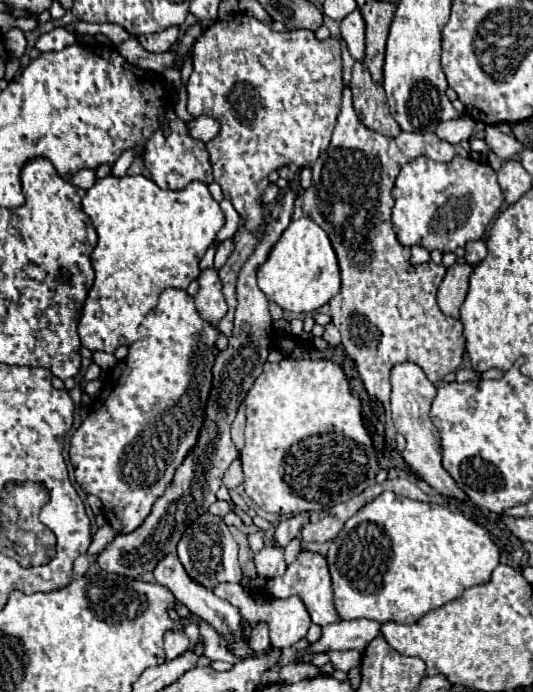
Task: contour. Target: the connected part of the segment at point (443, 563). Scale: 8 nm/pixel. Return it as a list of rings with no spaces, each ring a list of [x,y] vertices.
[[[383,492],[347,520],[329,546],[327,562],[333,578],[335,608],[341,620],[367,618],[381,624],[389,620],[411,624],[429,610],[459,598],[467,588],[485,584],[499,564],[499,548],[485,528],[465,518],[461,512],[453,512],[445,504],[419,502]]]

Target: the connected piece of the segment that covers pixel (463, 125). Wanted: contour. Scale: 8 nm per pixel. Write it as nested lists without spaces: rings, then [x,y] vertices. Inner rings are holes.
[[[465,114],[465,118],[455,118],[449,122],[441,122],[437,126],[437,136],[447,140],[449,144],[459,144],[461,140],[469,140],[475,132],[483,130],[485,124],[483,122],[475,122],[471,116]]]

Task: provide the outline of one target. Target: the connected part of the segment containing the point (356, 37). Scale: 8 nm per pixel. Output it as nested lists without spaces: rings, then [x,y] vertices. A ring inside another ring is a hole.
[[[359,8],[341,20],[341,36],[347,42],[351,56],[361,62],[365,58],[365,22]]]

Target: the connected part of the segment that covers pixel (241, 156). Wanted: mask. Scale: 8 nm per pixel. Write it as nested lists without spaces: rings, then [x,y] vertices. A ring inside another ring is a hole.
[[[243,12],[233,14],[233,18],[227,20],[227,22],[217,20],[213,26],[209,26],[209,28],[197,38],[197,44],[195,44],[195,48],[193,48],[193,74],[191,74],[189,82],[187,82],[187,92],[189,92],[187,112],[191,112],[193,116],[203,116],[203,114],[207,114],[207,116],[211,116],[211,118],[215,118],[215,120],[219,122],[219,126],[221,126],[219,136],[215,136],[213,140],[209,140],[209,142],[205,144],[205,148],[207,148],[207,152],[209,152],[209,162],[211,162],[211,168],[213,168],[213,178],[215,178],[215,182],[221,186],[223,196],[225,196],[227,200],[231,200],[231,204],[235,206],[235,210],[239,212],[239,216],[245,218],[243,226],[239,226],[237,232],[233,234],[235,248],[233,248],[231,256],[227,258],[225,266],[219,270],[219,280],[221,280],[221,284],[223,284],[223,296],[225,296],[225,302],[227,302],[229,310],[227,310],[227,314],[221,318],[221,322],[217,324],[217,328],[219,328],[225,336],[229,336],[231,330],[233,330],[233,312],[235,312],[235,302],[237,302],[237,300],[235,300],[237,274],[239,274],[239,270],[243,268],[243,264],[247,262],[247,258],[253,254],[253,250],[257,248],[257,244],[261,242],[261,228],[263,228],[263,224],[265,224],[265,208],[263,208],[261,196],[263,196],[265,188],[269,186],[269,172],[279,170],[281,166],[289,166],[289,164],[295,164],[297,168],[303,168],[303,166],[307,166],[307,164],[313,164],[313,162],[319,158],[319,154],[321,154],[323,150],[327,150],[329,140],[331,140],[331,132],[333,132],[333,126],[335,126],[335,120],[337,120],[339,108],[341,108],[342,89],[341,48],[339,48],[339,40],[335,40],[335,38],[317,40],[317,38],[315,38],[315,32],[311,32],[311,30],[273,32],[273,30],[269,28],[269,24],[259,22],[257,18],[247,16],[247,14],[243,14]]]

